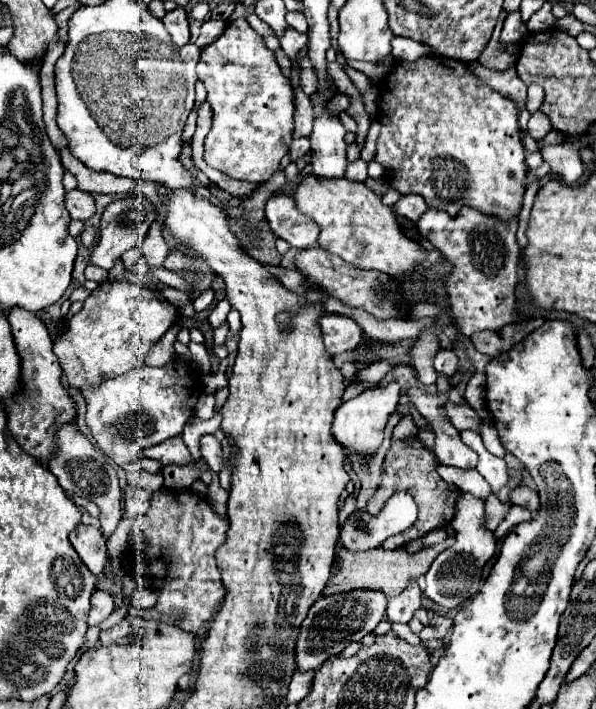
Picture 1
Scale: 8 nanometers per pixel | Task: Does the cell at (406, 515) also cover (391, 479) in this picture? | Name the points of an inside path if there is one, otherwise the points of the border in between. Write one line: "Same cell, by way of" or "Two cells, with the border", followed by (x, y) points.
Two cells, with the border (366, 510), (368, 510), (368, 513), (377, 515), (394, 493), (400, 491), (410, 492), (417, 505), (417, 521), (413, 525)

